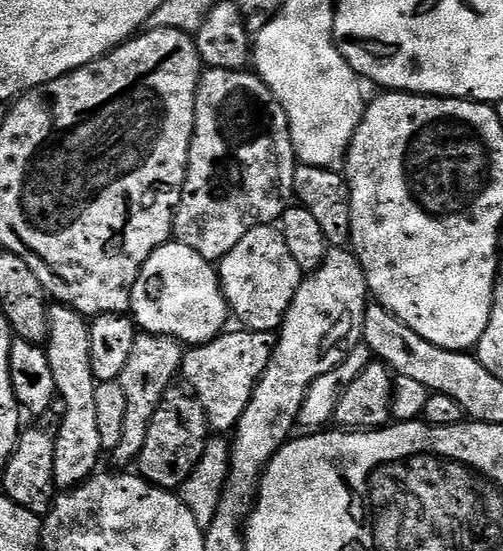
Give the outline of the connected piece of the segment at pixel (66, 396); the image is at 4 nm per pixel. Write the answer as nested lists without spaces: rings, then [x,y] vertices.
[[[57,302],[49,310],[49,339],[44,345],[47,358],[51,362],[51,374],[55,378],[57,395],[65,401],[65,413],[63,414],[63,426],[59,426],[59,434],[53,437],[55,446],[55,474],[53,483],[58,489],[68,490],[76,488],[84,480],[98,471],[97,463],[101,460],[103,449],[99,442],[99,422],[95,415],[95,390],[99,381],[93,377],[91,370],[91,342],[89,338],[90,321],[80,316],[68,303]]]

